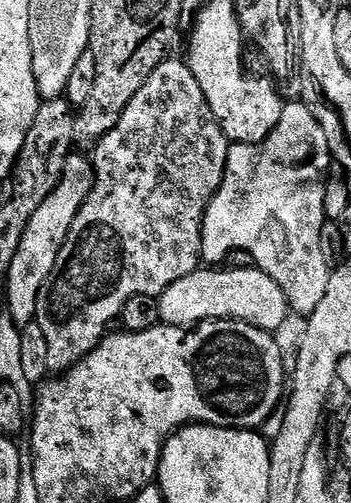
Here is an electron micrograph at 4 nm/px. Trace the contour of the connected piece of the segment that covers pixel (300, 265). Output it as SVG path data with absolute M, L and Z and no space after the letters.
M305 102L287 103L280 114L278 125L266 138L257 142L242 140L231 143L226 173L202 223L203 253L247 248L258 259L255 260L257 267L274 277L286 291L287 300L297 302L310 299L311 305L318 304L320 293L328 286L332 271L331 265L326 265L326 252L322 249L322 227L328 224L325 188L331 165L330 134L318 121L313 108Z

